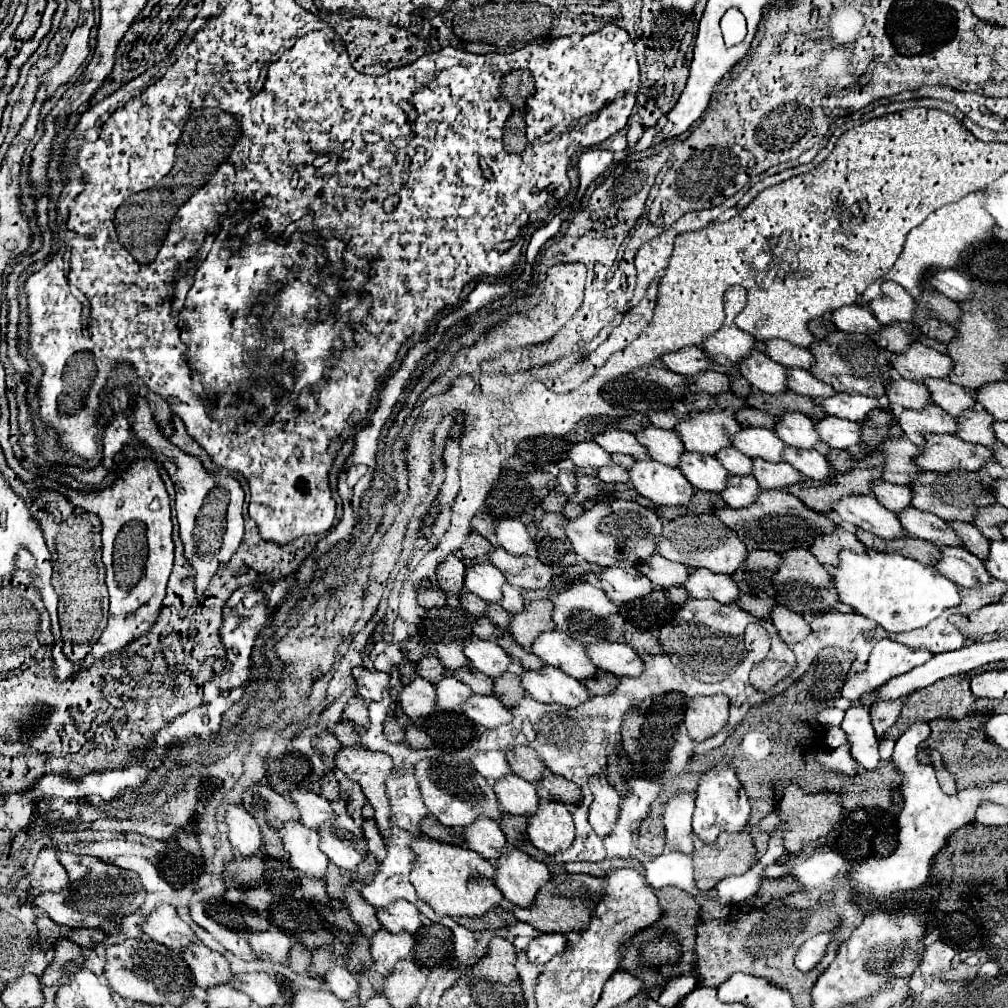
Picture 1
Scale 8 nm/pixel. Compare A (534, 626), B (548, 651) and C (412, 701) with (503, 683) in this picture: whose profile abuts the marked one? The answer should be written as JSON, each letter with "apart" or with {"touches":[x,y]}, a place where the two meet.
{"A":"apart","B":"apart","C":"apart"}

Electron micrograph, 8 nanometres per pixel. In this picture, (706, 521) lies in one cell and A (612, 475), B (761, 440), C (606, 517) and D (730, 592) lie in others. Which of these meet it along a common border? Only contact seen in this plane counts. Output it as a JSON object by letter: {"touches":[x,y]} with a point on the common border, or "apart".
{"A":"apart","B":"apart","C":{"touches":[658,536]},"D":{"touches":[710,570]}}

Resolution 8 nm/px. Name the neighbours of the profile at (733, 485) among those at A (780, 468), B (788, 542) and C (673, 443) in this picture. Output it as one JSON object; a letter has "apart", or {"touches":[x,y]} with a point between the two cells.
{"A":{"touches":[756,480]},"B":{"touches":[743,507]},"C":"apart"}

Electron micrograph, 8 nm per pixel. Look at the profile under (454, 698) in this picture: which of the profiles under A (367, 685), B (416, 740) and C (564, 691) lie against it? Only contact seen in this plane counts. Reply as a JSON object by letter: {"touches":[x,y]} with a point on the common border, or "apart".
{"A":"apart","B":"apart","C":"apart"}

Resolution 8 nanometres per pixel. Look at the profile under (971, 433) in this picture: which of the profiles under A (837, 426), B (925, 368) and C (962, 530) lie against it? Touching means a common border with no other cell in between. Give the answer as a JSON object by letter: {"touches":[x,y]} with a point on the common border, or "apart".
{"A":"apart","B":"apart","C":"apart"}

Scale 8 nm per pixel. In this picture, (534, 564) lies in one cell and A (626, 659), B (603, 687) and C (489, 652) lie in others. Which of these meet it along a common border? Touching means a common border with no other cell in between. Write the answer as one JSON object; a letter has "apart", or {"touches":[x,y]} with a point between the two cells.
{"A":"apart","B":"apart","C":"apart"}

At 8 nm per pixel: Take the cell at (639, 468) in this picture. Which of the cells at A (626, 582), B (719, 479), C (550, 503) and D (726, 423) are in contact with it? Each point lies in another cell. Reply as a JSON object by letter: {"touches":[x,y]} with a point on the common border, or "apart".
{"A":"apart","B":{"touches":[685,477]},"C":"apart","D":"apart"}

